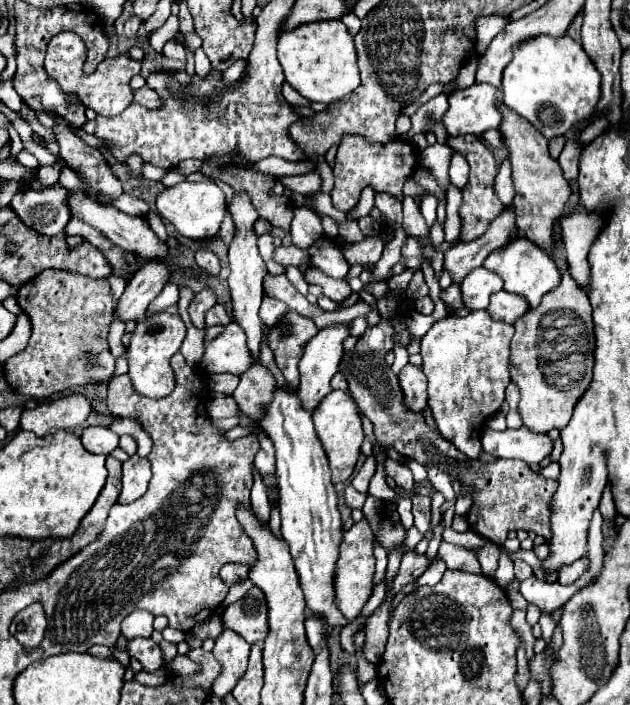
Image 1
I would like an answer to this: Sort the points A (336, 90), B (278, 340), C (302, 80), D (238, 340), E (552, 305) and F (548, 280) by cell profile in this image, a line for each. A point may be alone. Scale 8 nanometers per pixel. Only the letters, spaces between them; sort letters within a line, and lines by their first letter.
A C
B
D
E
F

